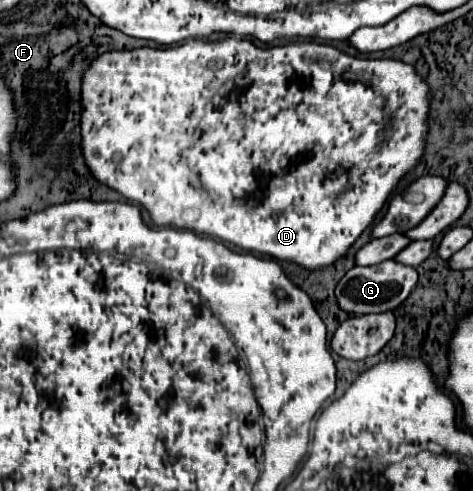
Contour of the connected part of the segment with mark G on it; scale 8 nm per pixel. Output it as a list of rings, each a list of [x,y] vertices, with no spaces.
[[[386,260],[368,268],[354,266],[342,276],[342,280],[334,290],[336,304],[340,310],[348,314],[358,314],[358,316],[370,314],[370,312],[388,312],[400,306],[408,298],[416,282],[418,282],[418,272],[412,266],[398,264],[396,260]]]

